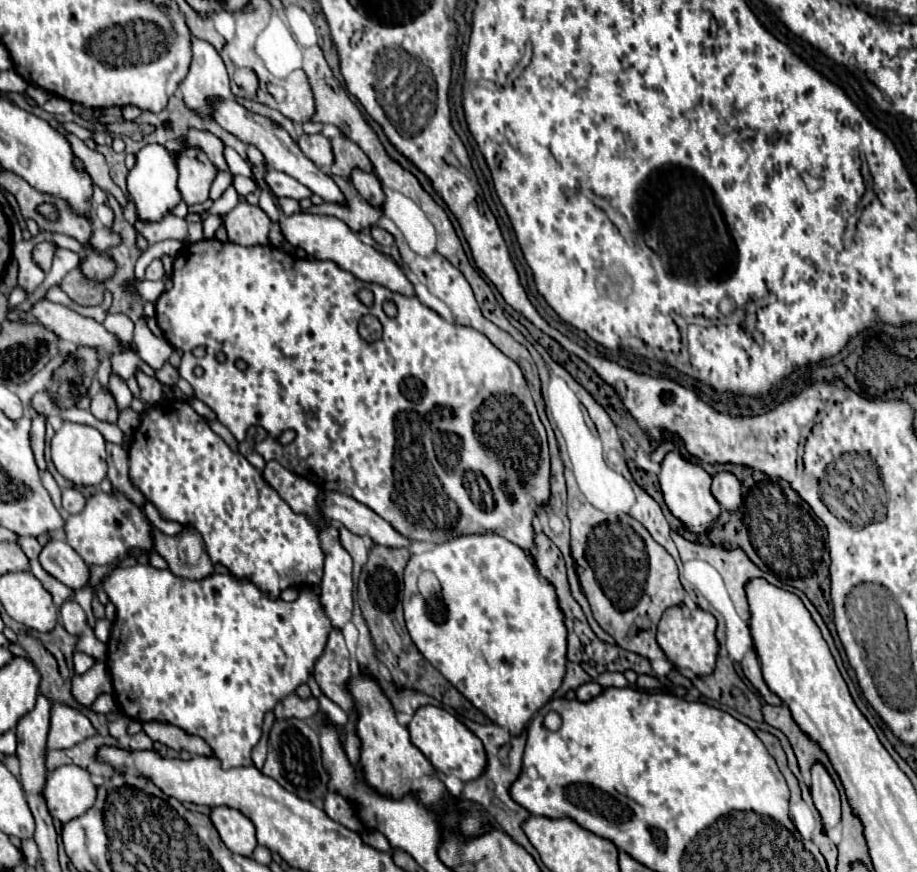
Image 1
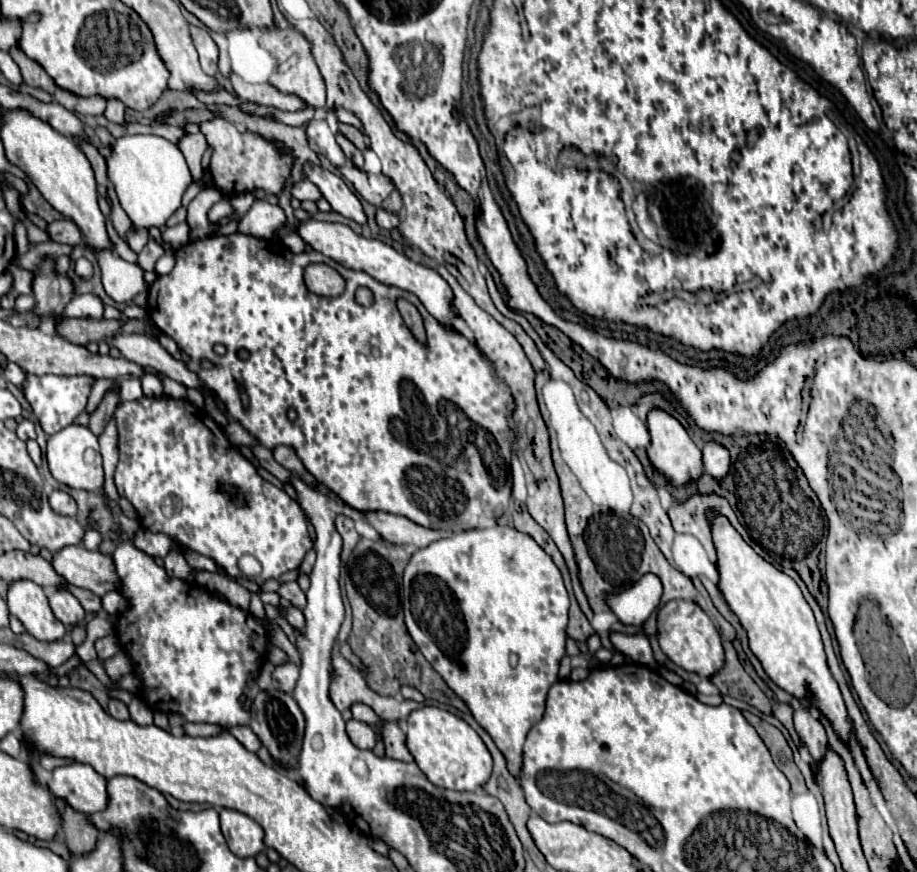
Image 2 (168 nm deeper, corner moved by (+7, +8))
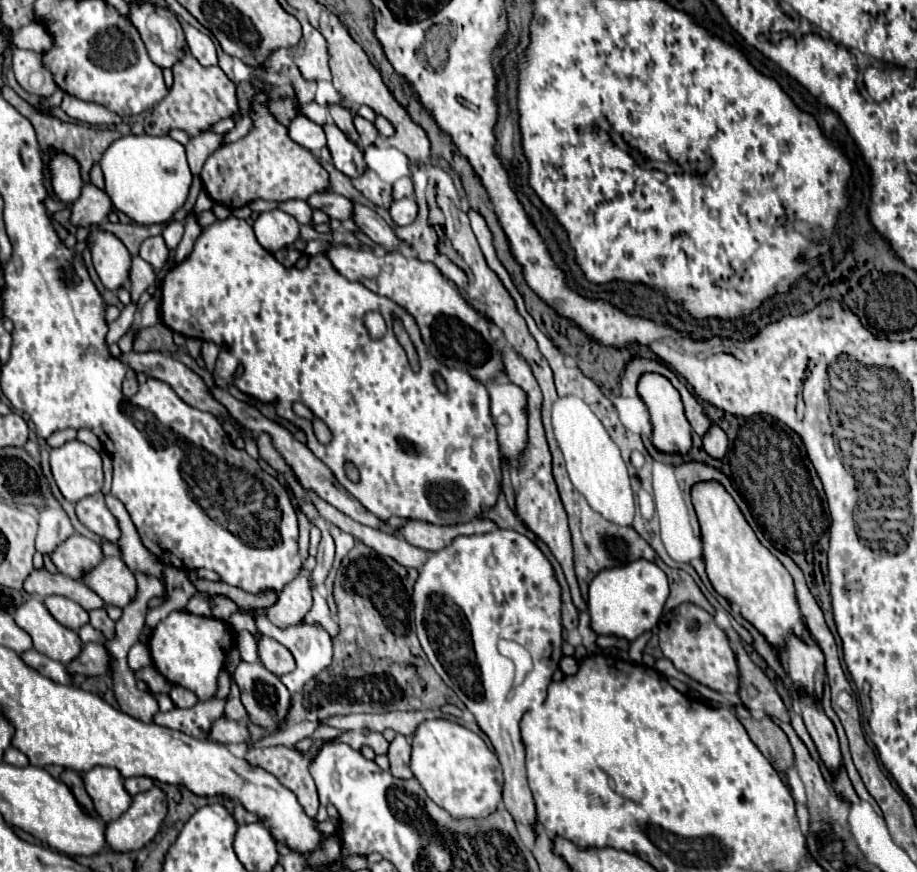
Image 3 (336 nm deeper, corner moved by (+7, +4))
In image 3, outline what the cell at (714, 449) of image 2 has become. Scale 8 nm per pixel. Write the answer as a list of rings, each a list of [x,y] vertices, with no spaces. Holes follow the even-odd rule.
[[[712,425],[712,427],[708,429],[708,433],[702,437],[702,441],[704,441],[704,451],[706,451],[712,459],[722,459],[722,457],[726,455],[726,451],[728,451],[728,437],[726,437],[726,433],[724,433],[720,427],[716,427],[716,425]]]

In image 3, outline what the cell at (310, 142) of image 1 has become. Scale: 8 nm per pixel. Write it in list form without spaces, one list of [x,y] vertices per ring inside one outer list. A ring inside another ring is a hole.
[[[326,123],[324,133],[326,133],[326,139],[328,139],[326,147],[332,153],[334,167],[348,177],[362,175],[364,169],[366,169],[366,165],[362,161],[362,151],[356,145],[352,145],[334,123]]]

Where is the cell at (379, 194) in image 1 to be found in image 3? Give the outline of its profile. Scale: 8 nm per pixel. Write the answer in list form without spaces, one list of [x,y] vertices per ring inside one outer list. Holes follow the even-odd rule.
[[[336,103],[336,105],[330,107],[330,117],[332,117],[332,121],[336,123],[336,127],[338,127],[354,145],[358,145],[358,133],[356,133],[356,129],[354,129],[354,125],[352,125],[352,113],[350,113],[342,103]]]

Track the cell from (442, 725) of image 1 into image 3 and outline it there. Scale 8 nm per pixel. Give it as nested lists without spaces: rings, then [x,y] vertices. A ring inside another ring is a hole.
[[[430,719],[418,725],[412,735],[410,767],[430,799],[454,817],[486,817],[496,811],[502,797],[502,767],[496,753],[474,731],[448,719]]]

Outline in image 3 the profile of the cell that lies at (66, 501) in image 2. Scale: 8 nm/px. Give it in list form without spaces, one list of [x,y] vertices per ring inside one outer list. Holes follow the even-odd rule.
[[[46,505],[38,513],[38,537],[36,537],[36,549],[40,553],[50,553],[58,543],[62,543],[66,537],[74,533],[74,527],[70,523],[70,517],[60,505]]]

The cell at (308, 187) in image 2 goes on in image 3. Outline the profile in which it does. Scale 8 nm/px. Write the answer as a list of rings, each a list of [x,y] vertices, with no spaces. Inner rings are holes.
[[[318,191],[318,193],[310,195],[306,203],[312,209],[324,211],[332,219],[340,219],[342,221],[342,219],[350,219],[352,217],[352,201],[342,197],[342,195],[332,193],[332,191]]]

